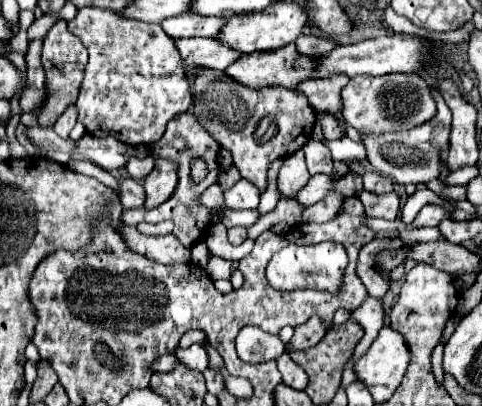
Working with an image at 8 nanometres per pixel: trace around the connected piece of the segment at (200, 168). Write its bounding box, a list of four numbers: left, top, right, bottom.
[191,157,207,183]

